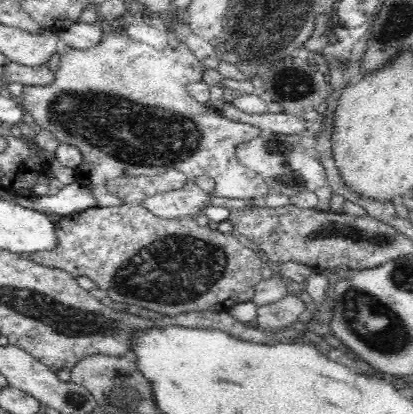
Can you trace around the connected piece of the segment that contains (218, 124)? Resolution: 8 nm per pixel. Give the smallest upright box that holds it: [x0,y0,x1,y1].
[18,30,272,219]

